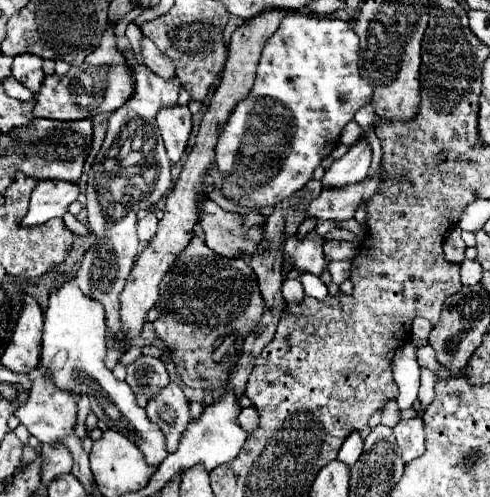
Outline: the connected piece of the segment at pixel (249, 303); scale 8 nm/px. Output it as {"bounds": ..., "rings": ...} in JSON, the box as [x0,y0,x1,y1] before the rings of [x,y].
{"bounds":[153,236,263,390],"rings":[[[197,236],[189,242],[183,254],[161,280],[159,302],[161,316],[153,322],[157,336],[171,352],[171,360],[179,378],[189,388],[217,390],[227,384],[227,374],[235,358],[213,362],[215,342],[229,330],[235,330],[245,338],[255,330],[263,316],[263,298],[257,286],[255,272],[245,260],[227,260],[215,254]]]}

